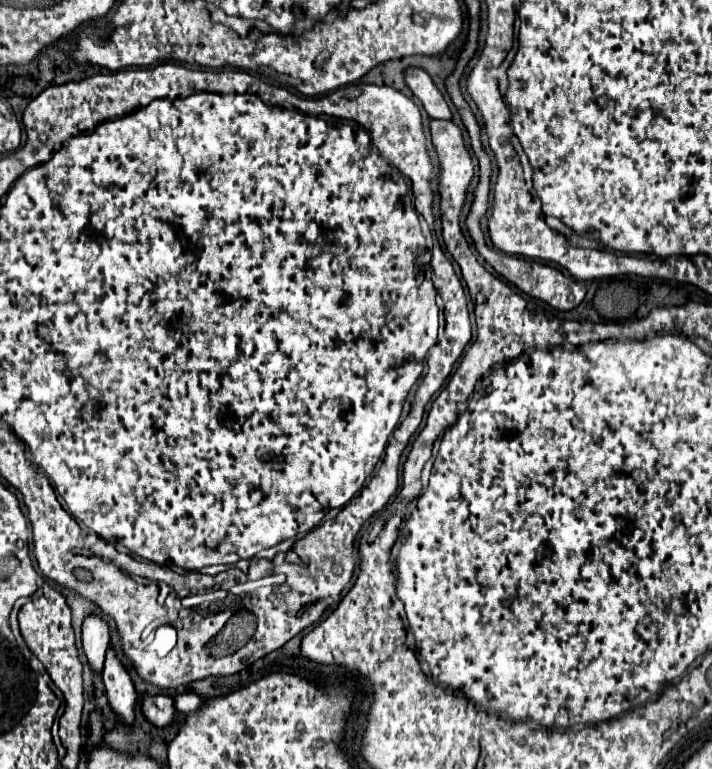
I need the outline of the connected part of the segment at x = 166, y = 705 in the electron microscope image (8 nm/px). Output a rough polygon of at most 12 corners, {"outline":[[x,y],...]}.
{"outline":[[145,695],[141,709],[161,729],[175,719],[169,695]]}

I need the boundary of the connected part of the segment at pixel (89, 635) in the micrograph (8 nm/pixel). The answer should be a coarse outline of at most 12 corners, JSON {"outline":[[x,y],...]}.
{"outline":[[97,615],[83,621],[83,653],[91,671],[103,669],[109,627]]}

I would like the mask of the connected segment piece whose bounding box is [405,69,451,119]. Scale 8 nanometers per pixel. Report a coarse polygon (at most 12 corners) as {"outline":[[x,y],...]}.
{"outline":[[423,69],[405,81],[431,119],[451,119],[441,91]]}

